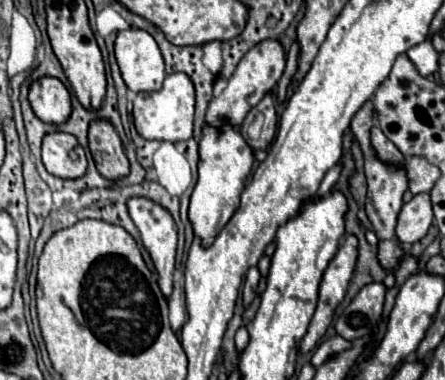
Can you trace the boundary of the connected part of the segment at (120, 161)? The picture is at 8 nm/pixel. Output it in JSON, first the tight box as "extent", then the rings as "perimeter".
{"extent":[88,121,130,181],"perimeter":[[[94,121],[90,125],[88,141],[90,141],[90,153],[102,177],[116,181],[130,173],[130,165],[122,141],[108,121]]]}

